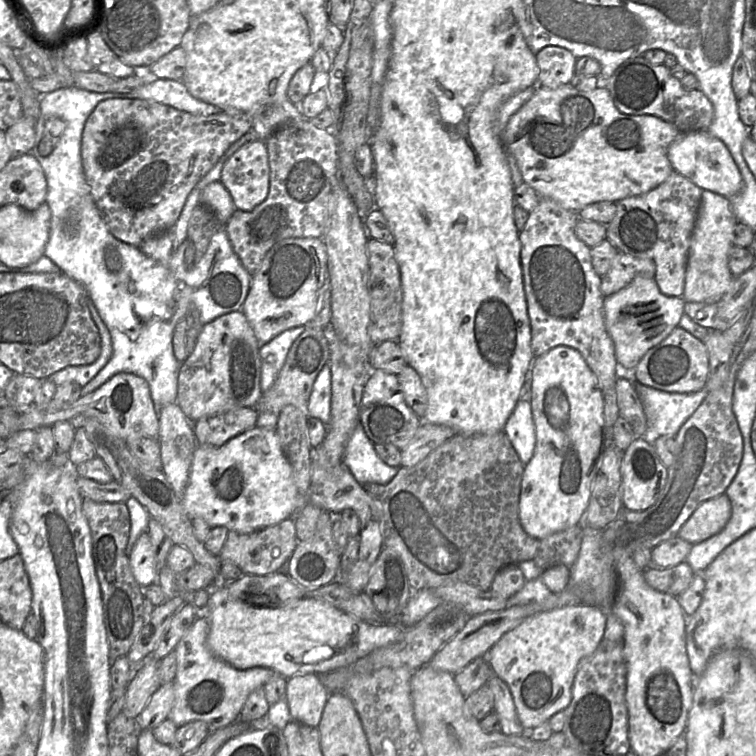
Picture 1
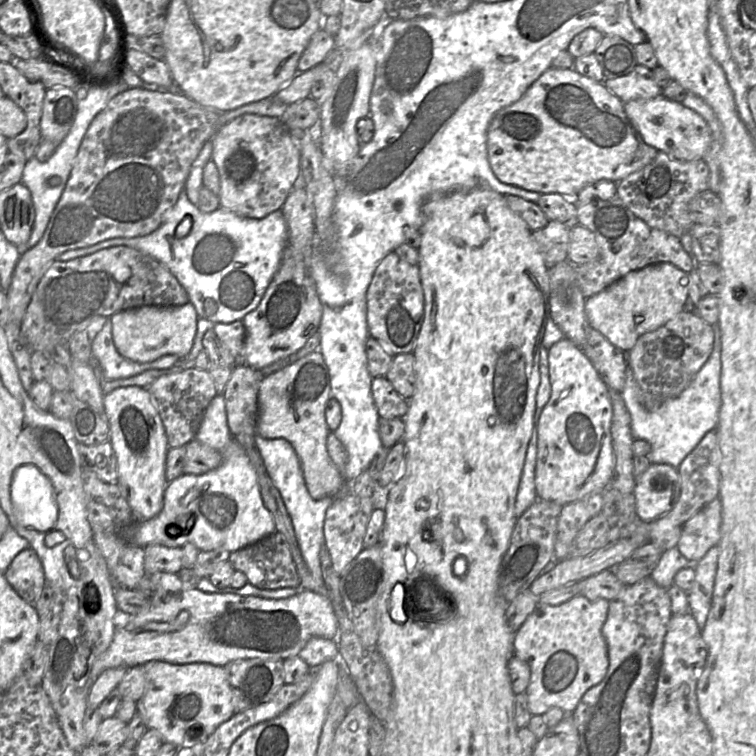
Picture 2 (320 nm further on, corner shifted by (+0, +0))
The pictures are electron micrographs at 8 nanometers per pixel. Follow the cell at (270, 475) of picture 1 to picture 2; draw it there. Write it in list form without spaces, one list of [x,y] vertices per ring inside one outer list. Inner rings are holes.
[[[217,394],[206,408],[195,439],[219,451],[223,457],[221,465],[200,475],[183,474],[169,483],[164,493],[162,511],[152,519],[137,520],[123,532],[128,545],[137,545],[143,548],[151,544],[183,547],[189,542],[193,543],[200,551],[225,549],[234,552],[254,544],[276,531],[273,515],[264,505],[255,468],[245,449],[230,432],[223,394]]]

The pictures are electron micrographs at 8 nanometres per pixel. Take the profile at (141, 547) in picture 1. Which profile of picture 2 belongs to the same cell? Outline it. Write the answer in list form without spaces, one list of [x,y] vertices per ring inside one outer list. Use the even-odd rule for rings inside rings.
[[[156,572],[150,574],[151,581],[156,586],[156,592],[151,596],[150,607],[146,611],[142,611],[136,615],[131,615],[130,620],[124,626],[118,626],[115,630],[114,638],[109,648],[102,653],[94,662],[90,673],[89,687],[75,688],[68,687],[61,696],[60,703],[62,707],[57,714],[59,725],[65,735],[70,748],[79,755],[79,753],[87,746],[87,738],[84,730],[84,716],[88,706],[88,692],[91,685],[96,681],[102,672],[110,668],[126,667],[131,668],[137,665],[144,665],[149,661],[164,661],[171,664],[190,664],[190,663],[208,663],[215,666],[226,666],[228,663],[242,659],[262,659],[262,660],[286,660],[290,657],[299,655],[306,643],[313,637],[320,637],[329,640],[337,640],[338,622],[330,599],[325,594],[316,593],[306,589],[301,589],[295,595],[285,599],[267,599],[257,596],[241,596],[228,593],[207,593],[198,588],[186,587],[176,573]]]

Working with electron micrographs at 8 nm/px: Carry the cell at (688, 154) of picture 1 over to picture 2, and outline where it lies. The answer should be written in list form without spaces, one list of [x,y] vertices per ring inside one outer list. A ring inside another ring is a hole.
[[[665,96],[636,99],[624,103],[625,112],[646,144],[681,161],[703,159],[712,142],[712,134],[705,119],[682,103]]]

